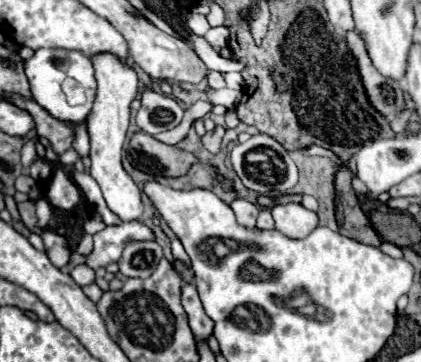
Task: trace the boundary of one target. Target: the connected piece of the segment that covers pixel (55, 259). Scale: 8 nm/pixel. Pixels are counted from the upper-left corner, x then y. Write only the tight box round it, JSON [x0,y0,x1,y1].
[34,229,70,267]

